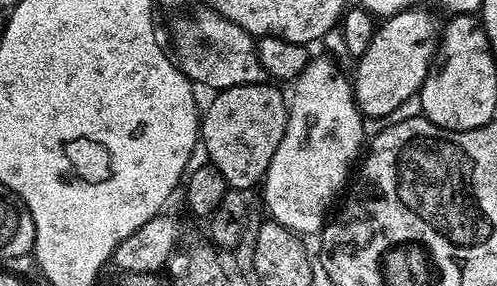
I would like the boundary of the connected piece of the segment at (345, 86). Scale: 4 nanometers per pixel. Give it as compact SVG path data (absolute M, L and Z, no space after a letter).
M323 57L317 58L316 61L315 58L308 60L305 71L301 71L301 75L295 78L293 88L295 94L290 94L289 97L285 135L281 135L281 143L277 143L277 151L267 168L267 176L261 182L261 190L263 189L263 201L271 212L268 213L270 220L276 221L278 225L284 225L292 233L318 234L328 220L327 208L334 203L339 188L343 184L346 186L352 176L351 164L355 160L355 164L360 160L361 150L365 145L365 137L363 141L365 118L359 112L348 74L346 77L333 62L326 61Z

